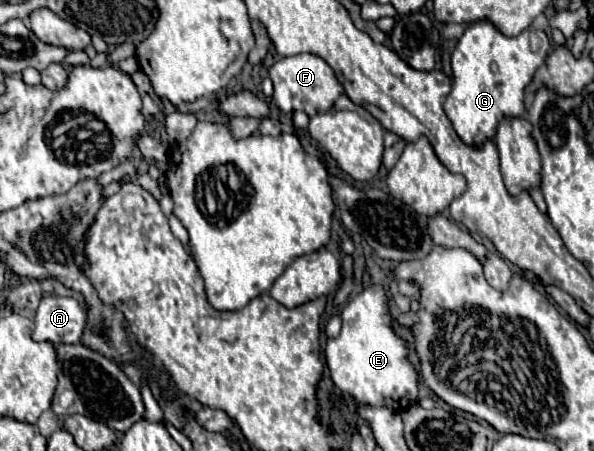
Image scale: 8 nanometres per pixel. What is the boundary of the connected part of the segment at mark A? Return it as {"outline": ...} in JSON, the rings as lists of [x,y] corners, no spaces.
{"outline":[[[45,295],[35,315],[35,341],[79,343],[85,329],[85,311],[73,297]]]}

